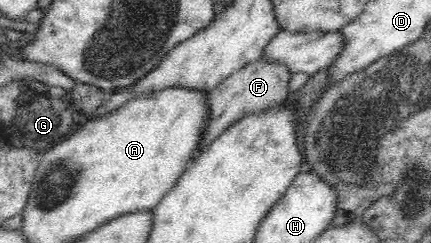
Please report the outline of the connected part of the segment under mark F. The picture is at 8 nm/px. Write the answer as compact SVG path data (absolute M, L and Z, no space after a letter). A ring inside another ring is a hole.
M258 59L245 68L229 75L220 85L217 85L207 94L206 103L209 109L206 128L201 132L198 148L193 154L192 160L200 157L210 147L214 139L218 139L232 125L242 121L244 117L256 115L256 113L268 113L268 110L276 109L286 99L288 91L288 79L290 72L280 62L264 62Z

